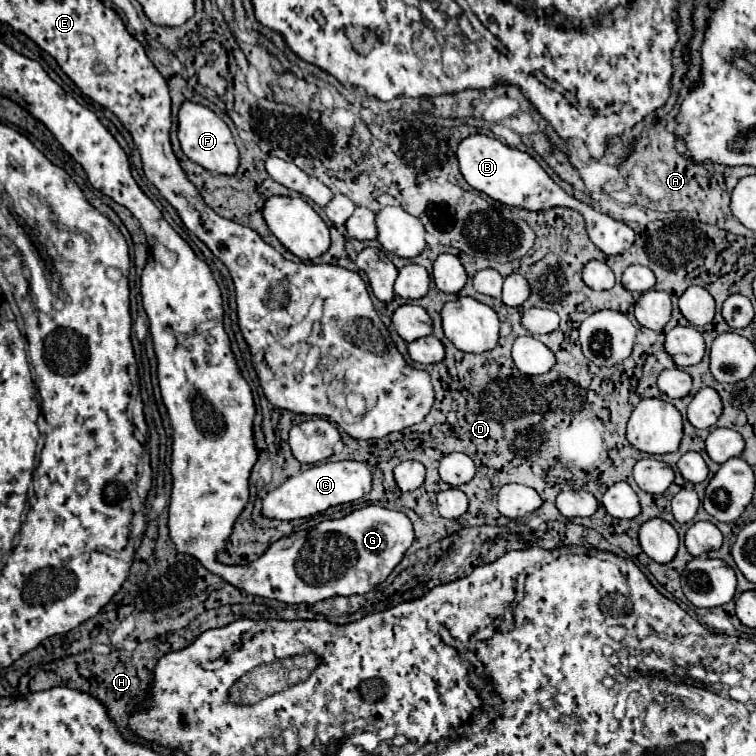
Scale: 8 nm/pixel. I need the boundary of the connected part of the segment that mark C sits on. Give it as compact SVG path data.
M345 460L345 462L325 462L315 464L309 470L303 470L289 480L285 480L279 488L269 492L263 498L263 514L279 520L295 520L313 516L317 512L327 510L329 506L345 504L363 498L371 490L371 472L363 462Z

